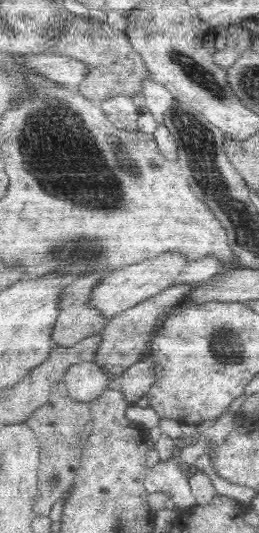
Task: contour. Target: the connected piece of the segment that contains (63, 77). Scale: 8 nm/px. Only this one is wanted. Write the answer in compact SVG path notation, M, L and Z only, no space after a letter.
M58 53L28 55L20 59L20 65L60 85L80 85L89 70L85 63Z

